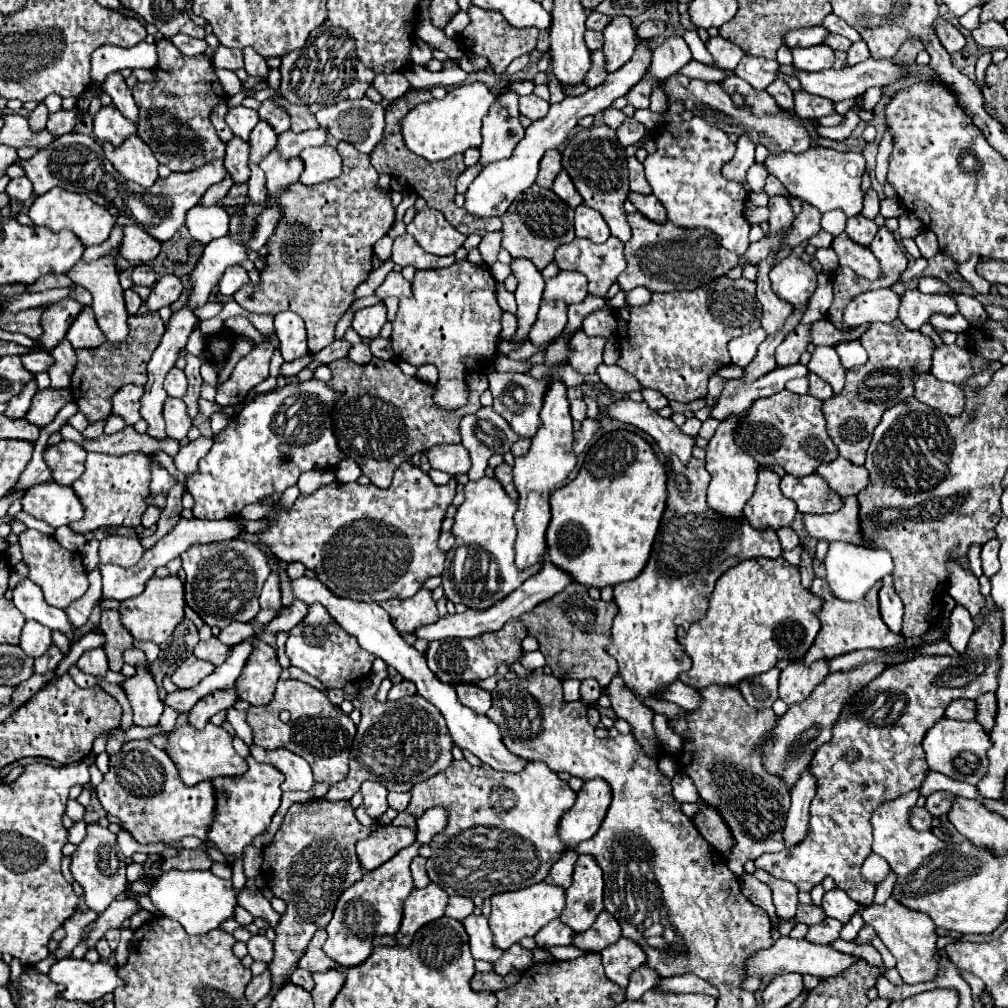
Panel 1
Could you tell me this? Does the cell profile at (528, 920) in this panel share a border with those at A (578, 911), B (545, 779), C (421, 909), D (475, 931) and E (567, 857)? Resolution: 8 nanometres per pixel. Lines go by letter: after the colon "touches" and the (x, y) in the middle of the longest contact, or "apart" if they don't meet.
A: touches (564, 902)
B: touches (517, 889)
C: apart
D: touches (492, 936)
E: touches (554, 884)

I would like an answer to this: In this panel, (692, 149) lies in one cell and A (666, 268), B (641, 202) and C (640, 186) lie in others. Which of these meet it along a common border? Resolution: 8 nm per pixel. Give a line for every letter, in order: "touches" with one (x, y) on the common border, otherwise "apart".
A: touches (710, 231)
B: touches (661, 204)
C: touches (646, 178)

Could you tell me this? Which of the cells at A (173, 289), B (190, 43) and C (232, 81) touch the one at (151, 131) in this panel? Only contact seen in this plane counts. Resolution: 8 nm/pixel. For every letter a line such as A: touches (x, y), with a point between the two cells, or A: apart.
A: apart
B: touches (181, 51)
C: touches (220, 81)

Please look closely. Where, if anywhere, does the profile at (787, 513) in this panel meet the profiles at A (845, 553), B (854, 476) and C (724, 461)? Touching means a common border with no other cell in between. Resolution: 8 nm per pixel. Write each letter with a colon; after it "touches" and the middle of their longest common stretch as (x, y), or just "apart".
A: apart
B: apart
C: touches (751, 495)

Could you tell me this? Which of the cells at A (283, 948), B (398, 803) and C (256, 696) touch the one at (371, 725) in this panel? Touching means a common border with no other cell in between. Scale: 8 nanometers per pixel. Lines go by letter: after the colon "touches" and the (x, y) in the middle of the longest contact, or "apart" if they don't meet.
A: touches (325, 800)
B: touches (398, 791)
C: apart

